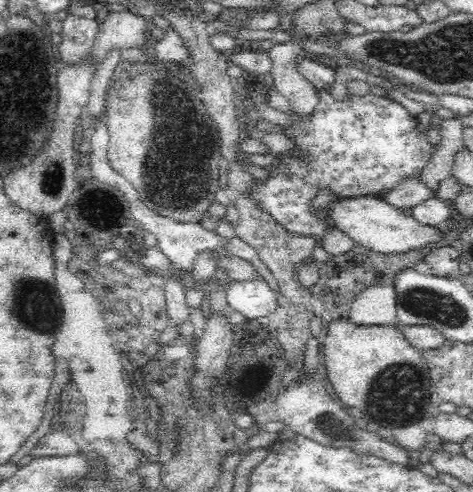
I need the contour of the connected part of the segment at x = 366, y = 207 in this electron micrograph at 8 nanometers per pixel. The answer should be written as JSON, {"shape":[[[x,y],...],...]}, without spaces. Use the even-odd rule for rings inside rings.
{"shape":[[[358,197],[356,200],[336,202],[330,210],[330,217],[335,226],[347,234],[357,246],[369,248],[380,254],[403,253],[422,249],[431,242],[440,240],[446,230],[438,226],[420,224],[409,213],[394,208],[380,197]]]}

